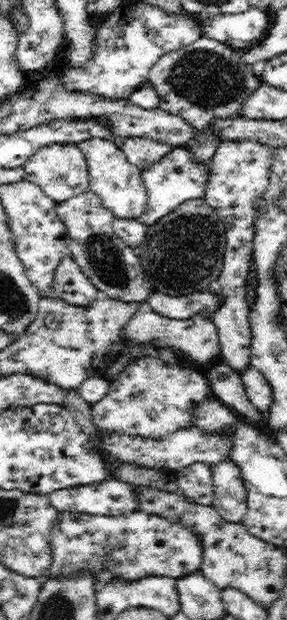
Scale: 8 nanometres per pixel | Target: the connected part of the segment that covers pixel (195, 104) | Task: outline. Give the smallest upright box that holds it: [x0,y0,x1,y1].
[142,37,262,128]

